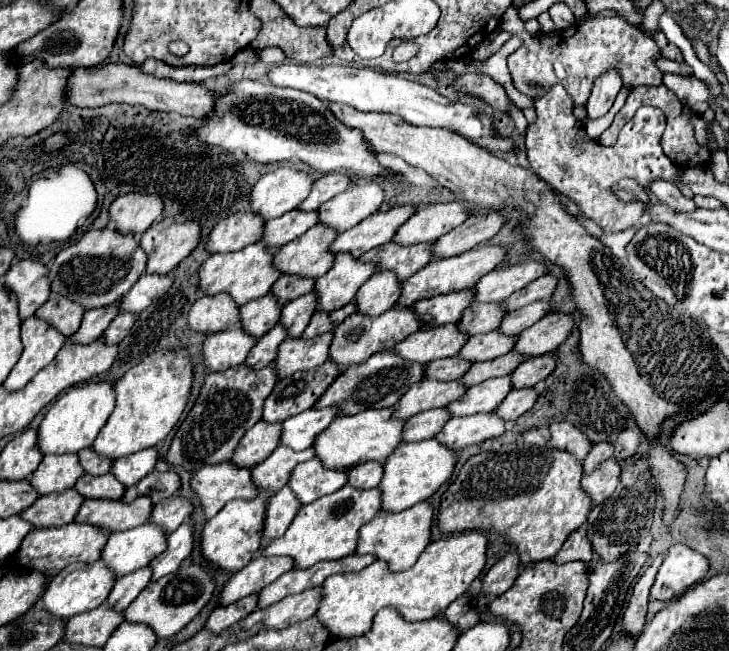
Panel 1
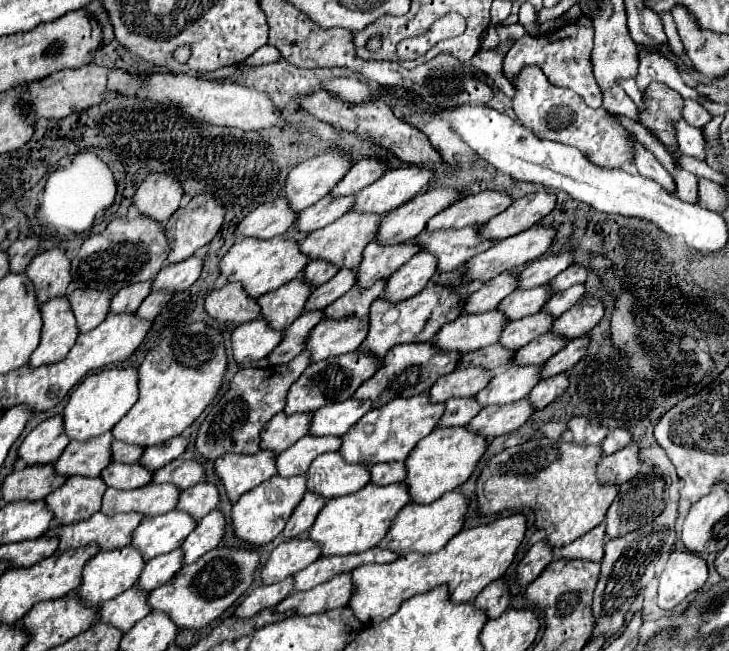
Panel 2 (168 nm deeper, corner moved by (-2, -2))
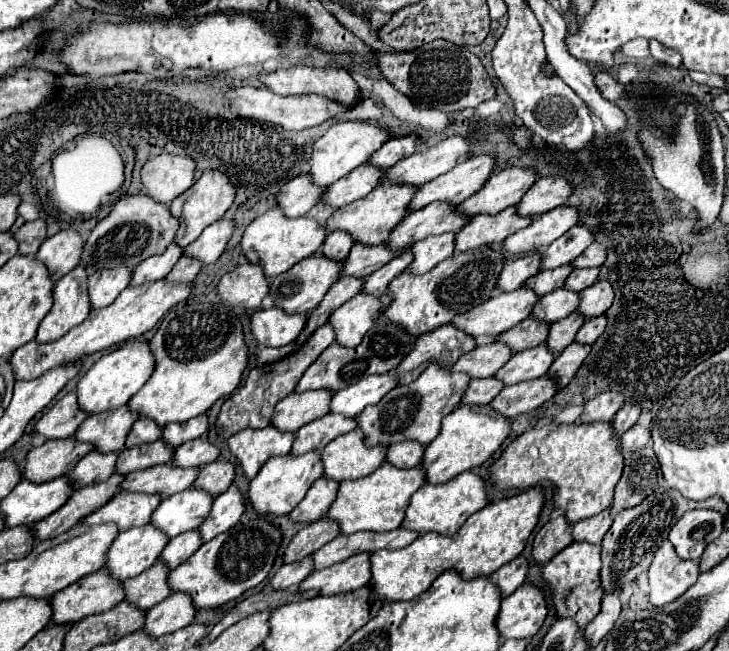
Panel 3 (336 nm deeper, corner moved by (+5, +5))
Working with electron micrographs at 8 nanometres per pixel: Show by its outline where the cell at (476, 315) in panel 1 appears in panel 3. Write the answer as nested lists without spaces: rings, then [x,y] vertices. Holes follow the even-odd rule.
[[[567,264],[567,266],[555,268],[555,270],[543,270],[543,272],[539,272],[537,276],[529,278],[525,286],[533,288],[539,296],[549,294],[551,290],[557,290],[557,288],[561,288],[561,286],[563,286],[563,282],[565,282],[565,280],[567,280],[567,276],[573,272],[573,268],[575,268],[575,266]]]

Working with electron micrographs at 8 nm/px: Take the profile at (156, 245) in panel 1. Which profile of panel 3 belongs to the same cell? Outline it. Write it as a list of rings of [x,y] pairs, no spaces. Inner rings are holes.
[[[219,170],[205,172],[191,190],[195,192],[185,200],[181,216],[185,232],[175,240],[179,246],[189,246],[207,226],[217,222],[229,210],[237,194],[235,184],[231,184],[229,176]]]

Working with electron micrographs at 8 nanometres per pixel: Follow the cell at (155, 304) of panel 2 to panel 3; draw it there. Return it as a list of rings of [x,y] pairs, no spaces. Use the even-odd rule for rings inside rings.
[[[181,256],[177,266],[169,272],[167,280],[171,280],[171,282],[191,282],[199,274],[201,266],[203,266],[203,262],[199,262],[199,258]]]

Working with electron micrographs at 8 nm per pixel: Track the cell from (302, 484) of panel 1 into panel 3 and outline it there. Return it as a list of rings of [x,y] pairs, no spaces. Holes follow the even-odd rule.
[[[359,428],[335,438],[321,452],[325,476],[337,482],[371,474],[385,462],[385,454],[387,446],[367,446],[363,442],[363,434],[359,434]]]

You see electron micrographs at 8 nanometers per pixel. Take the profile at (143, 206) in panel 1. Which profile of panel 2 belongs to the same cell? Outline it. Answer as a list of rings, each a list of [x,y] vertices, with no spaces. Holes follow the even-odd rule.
[[[166,173],[146,177],[132,197],[132,205],[158,223],[168,221],[178,209],[182,199],[182,187]]]

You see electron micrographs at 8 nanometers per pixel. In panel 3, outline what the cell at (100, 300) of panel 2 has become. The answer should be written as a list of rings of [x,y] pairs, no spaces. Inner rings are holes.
[[[115,266],[111,270],[99,270],[89,276],[89,296],[93,308],[109,306],[129,284],[133,270],[129,266]]]

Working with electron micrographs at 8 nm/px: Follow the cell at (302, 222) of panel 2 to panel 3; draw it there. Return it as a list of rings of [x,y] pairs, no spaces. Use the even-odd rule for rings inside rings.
[[[363,164],[355,168],[351,174],[341,178],[339,182],[327,186],[327,192],[323,194],[321,202],[327,202],[329,206],[347,206],[363,196],[367,196],[375,186],[381,184],[383,170],[375,170],[375,166]]]

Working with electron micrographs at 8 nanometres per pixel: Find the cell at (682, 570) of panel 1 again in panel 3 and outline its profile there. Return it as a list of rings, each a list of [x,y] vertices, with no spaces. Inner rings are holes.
[[[665,540],[649,568],[649,600],[653,606],[665,606],[685,594],[699,576],[699,566],[693,560],[677,558],[673,546]]]

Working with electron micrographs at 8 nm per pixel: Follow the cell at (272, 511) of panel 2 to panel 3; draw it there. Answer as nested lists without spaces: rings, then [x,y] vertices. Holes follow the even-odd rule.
[[[319,450],[301,454],[301,456],[287,454],[287,456],[269,458],[265,462],[265,466],[261,468],[261,472],[251,480],[251,486],[249,486],[251,504],[257,512],[261,512],[265,516],[289,514],[301,502],[301,498],[307,494],[311,484],[321,476],[323,476],[323,462],[319,458]]]

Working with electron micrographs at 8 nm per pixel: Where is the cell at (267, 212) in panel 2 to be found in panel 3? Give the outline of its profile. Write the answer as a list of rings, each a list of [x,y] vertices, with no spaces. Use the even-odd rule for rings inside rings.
[[[303,174],[289,180],[281,188],[277,194],[277,204],[289,218],[305,216],[319,202],[319,194],[323,194],[323,190],[323,186],[315,186],[311,182],[309,174]]]

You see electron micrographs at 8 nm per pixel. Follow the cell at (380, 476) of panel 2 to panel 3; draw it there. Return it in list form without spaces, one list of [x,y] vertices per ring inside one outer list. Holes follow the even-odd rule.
[[[401,442],[395,446],[389,446],[387,460],[397,468],[415,468],[423,460],[425,444],[419,442]]]

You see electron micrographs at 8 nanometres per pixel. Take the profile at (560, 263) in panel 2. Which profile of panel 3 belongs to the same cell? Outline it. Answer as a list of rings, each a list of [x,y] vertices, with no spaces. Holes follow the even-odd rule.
[[[579,224],[573,230],[569,230],[567,234],[563,234],[561,238],[557,238],[547,248],[547,252],[543,254],[541,268],[547,270],[547,268],[565,266],[565,264],[573,262],[577,258],[577,254],[583,254],[583,250],[593,242],[595,242],[595,238],[593,238],[593,232],[589,230],[589,226]]]

